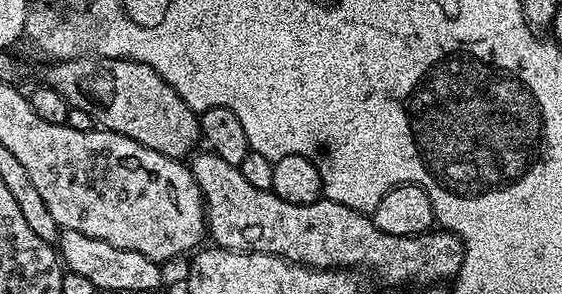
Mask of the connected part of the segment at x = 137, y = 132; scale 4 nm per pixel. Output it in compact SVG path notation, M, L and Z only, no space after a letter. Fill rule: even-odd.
M93 57L53 61L45 66L41 83L47 88L56 90L70 108L92 114L94 123L99 129L115 132L124 138L132 138L132 142L140 142L140 146L148 146L148 150L156 150L177 161L189 157L199 147L197 146L200 144L199 113L189 108L176 94L176 90L172 90L172 86L164 82L160 74L156 74L156 70L152 70L152 66L144 66L140 62L131 60L107 60Z

